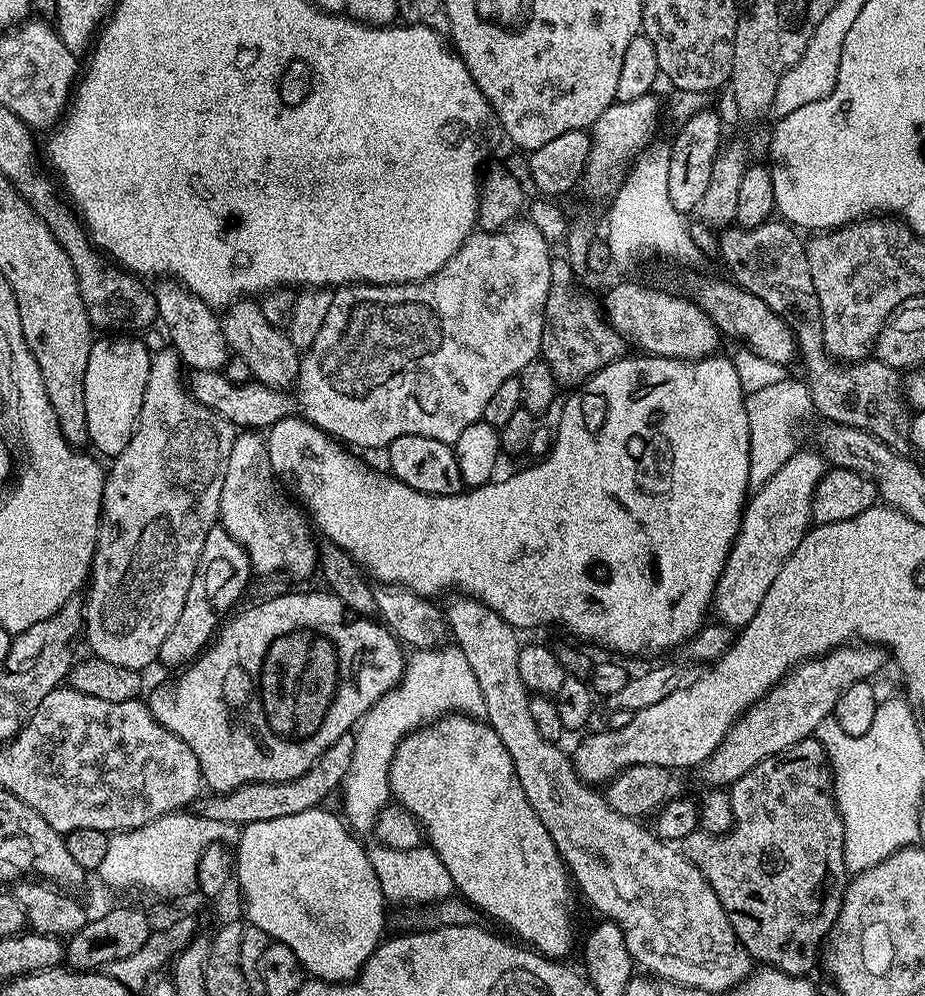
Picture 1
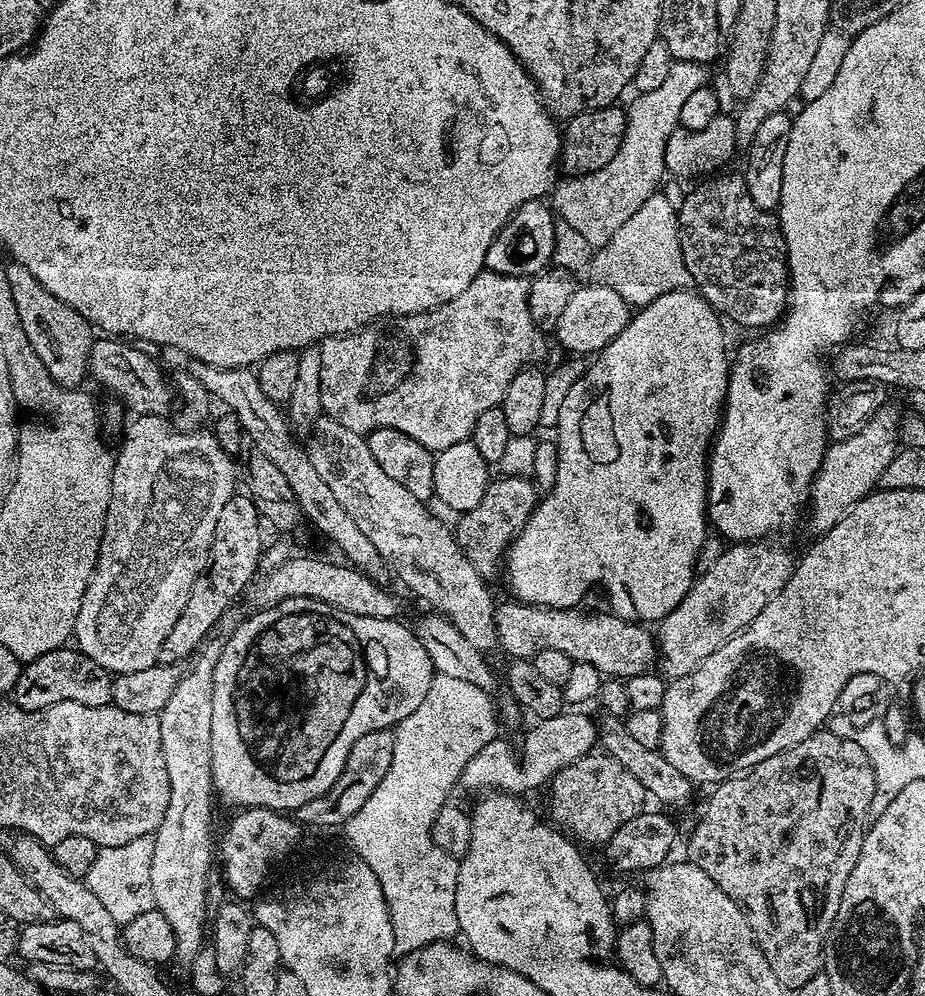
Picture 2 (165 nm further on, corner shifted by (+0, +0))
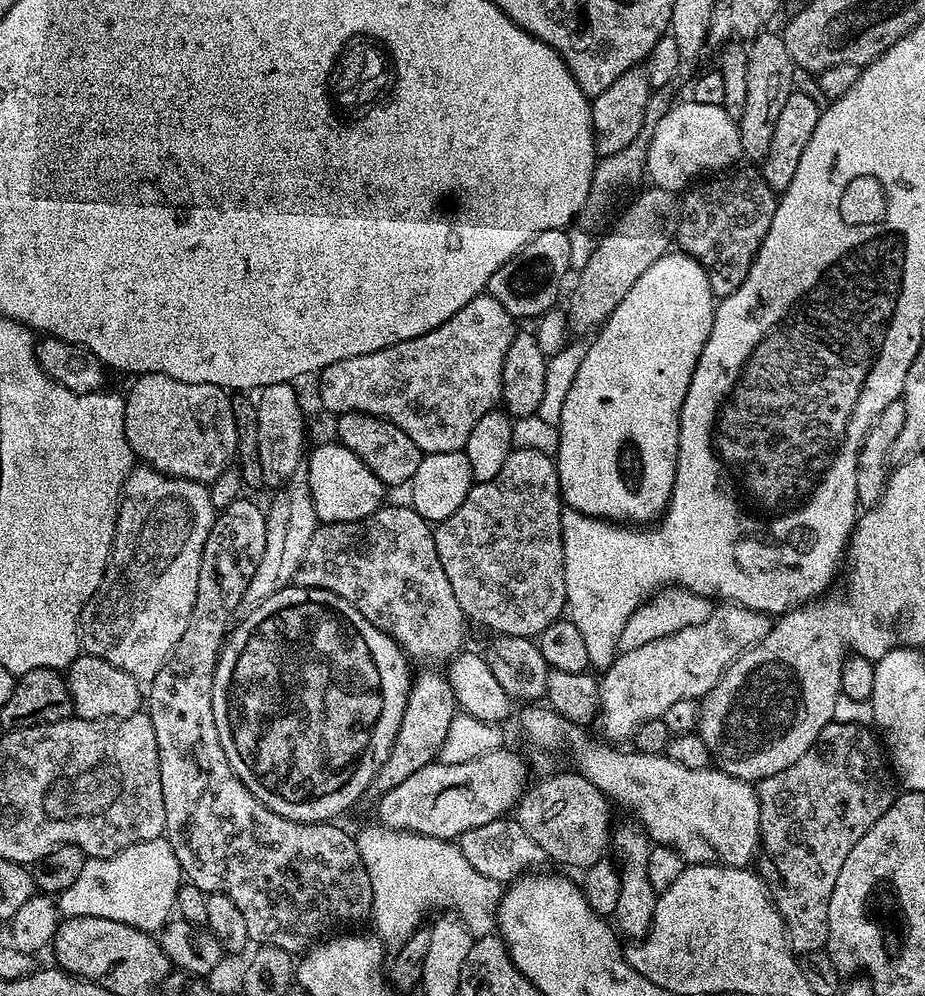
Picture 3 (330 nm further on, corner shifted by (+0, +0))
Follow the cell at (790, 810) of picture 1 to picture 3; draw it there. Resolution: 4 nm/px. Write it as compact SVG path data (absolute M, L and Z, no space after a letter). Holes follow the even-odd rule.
M827 724L822 734L818 734L816 744L810 746L794 766L786 766L786 770L778 770L778 774L770 774L755 785L760 803L762 860L764 856L764 864L768 867L766 880L780 917L788 926L791 943L800 954L814 952L827 945L830 894L834 890L834 882L838 882L838 870L842 870L842 862L846 862L846 854L854 850L858 838L862 838L862 834L866 834L866 830L886 814L898 795L897 789L892 789L894 776L889 761L877 737L872 737L868 731L862 724Z

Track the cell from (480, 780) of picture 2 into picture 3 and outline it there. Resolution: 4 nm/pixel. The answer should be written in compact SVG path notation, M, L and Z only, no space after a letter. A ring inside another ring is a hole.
M501 746L470 762L433 762L422 766L422 770L414 770L406 782L398 782L398 786L379 797L379 823L452 842L466 830L501 819L515 809L529 783L523 758L506 749Z

